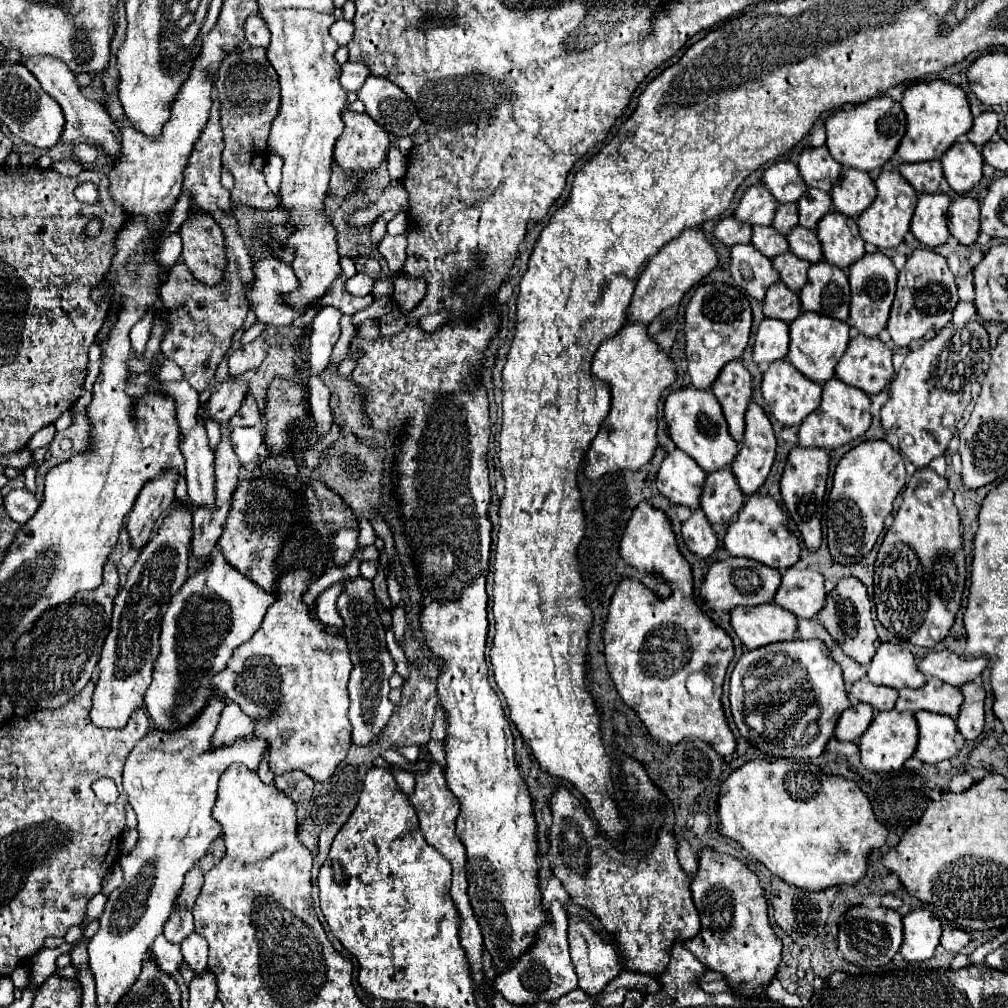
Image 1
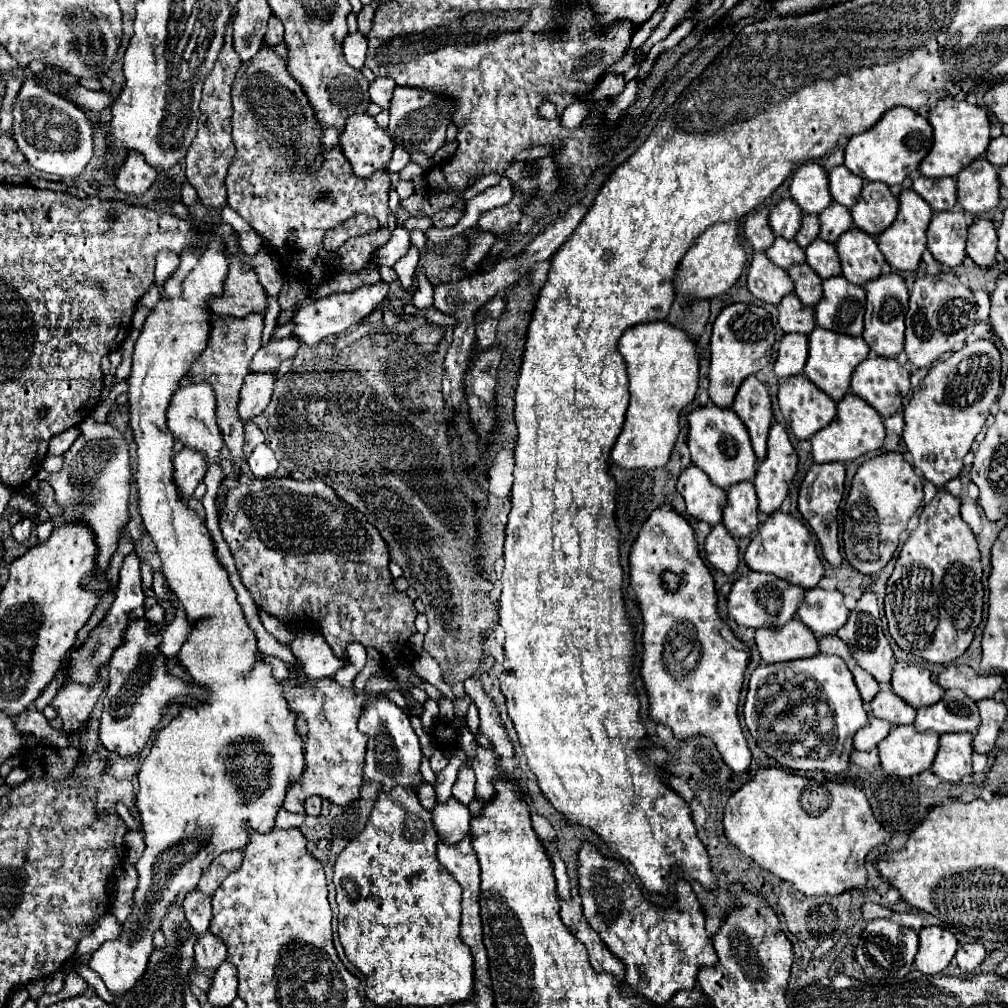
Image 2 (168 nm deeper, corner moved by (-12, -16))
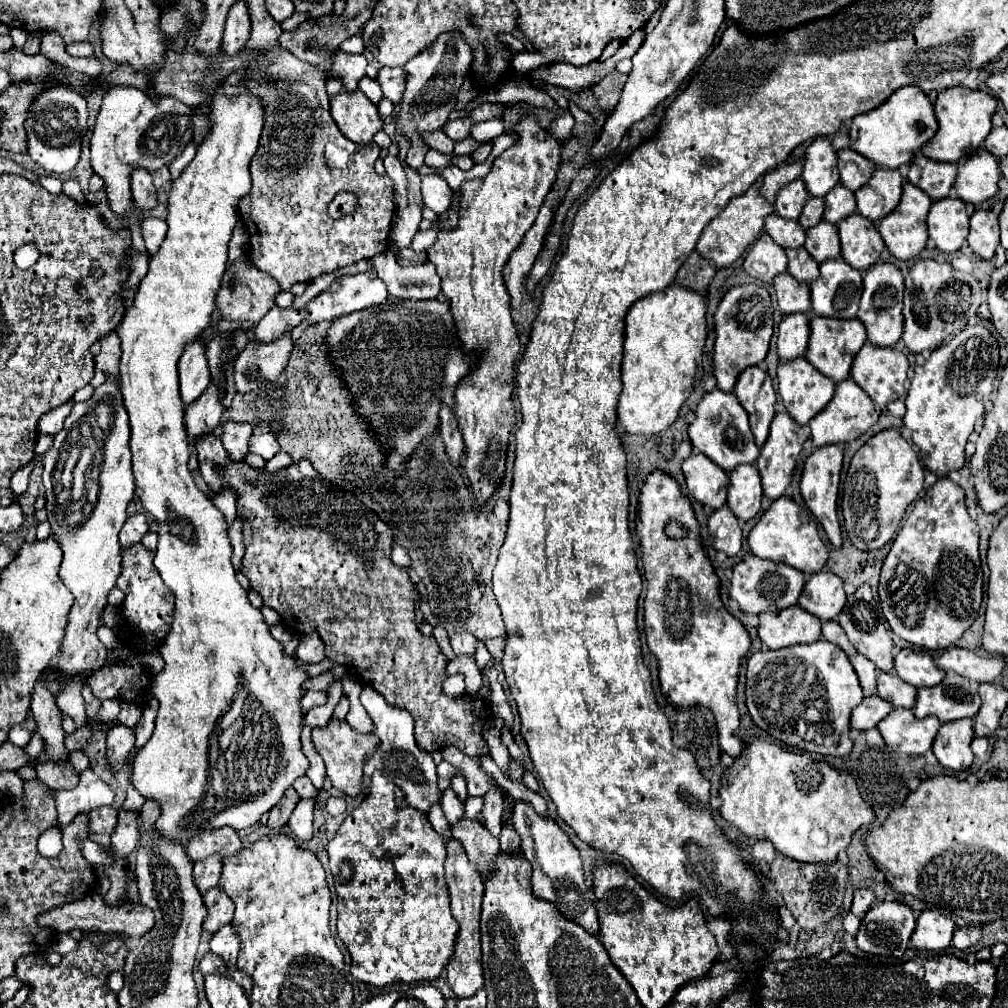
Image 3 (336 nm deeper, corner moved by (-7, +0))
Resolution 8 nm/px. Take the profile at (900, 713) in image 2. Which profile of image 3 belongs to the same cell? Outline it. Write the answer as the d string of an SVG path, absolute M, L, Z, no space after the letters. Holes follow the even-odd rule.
M879 674L877 678L877 694L891 702L895 708L913 708L915 706L915 698L917 698L917 690L911 684L905 684L903 680L899 680L897 674Z

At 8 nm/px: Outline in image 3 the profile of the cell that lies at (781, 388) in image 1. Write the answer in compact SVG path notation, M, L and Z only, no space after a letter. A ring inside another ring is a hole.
M807 358L781 362L777 368L779 394L797 424L807 424L833 398L835 382L821 374Z

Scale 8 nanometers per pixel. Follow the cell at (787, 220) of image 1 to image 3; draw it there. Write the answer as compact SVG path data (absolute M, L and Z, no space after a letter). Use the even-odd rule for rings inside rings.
M811 196L799 216L799 224L803 228L813 228L815 224L819 224L823 220L823 210L825 210L825 200Z

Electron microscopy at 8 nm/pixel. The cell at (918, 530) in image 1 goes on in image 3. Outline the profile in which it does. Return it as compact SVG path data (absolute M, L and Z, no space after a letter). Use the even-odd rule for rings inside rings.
M939 478L921 500L915 502L907 516L905 526L899 530L891 552L887 554L881 580L879 580L879 600L883 614L891 630L917 646L939 650L955 644L963 632L975 622L979 606L983 600L983 572L979 562L979 526L967 514L963 488L949 478Z

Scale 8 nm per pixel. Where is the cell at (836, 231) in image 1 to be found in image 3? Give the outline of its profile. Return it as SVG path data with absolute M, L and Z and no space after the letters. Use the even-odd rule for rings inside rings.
M857 212L839 224L839 236L841 256L857 270L867 270L873 266L885 248L875 224Z

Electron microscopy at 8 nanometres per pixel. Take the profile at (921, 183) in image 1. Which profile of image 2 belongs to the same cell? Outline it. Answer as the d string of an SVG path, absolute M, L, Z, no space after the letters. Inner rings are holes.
M916 178L914 190L932 206L934 212L952 210L956 204L956 178Z

